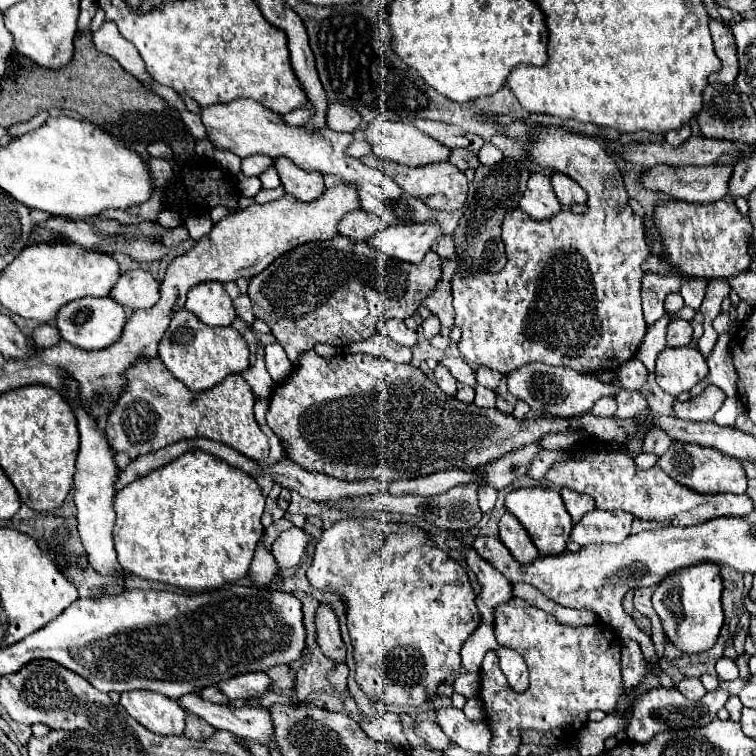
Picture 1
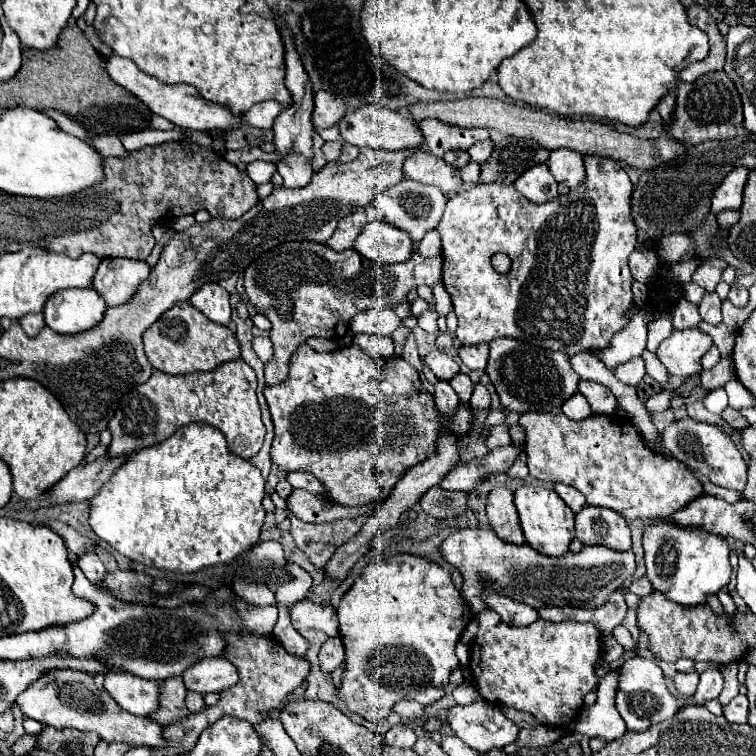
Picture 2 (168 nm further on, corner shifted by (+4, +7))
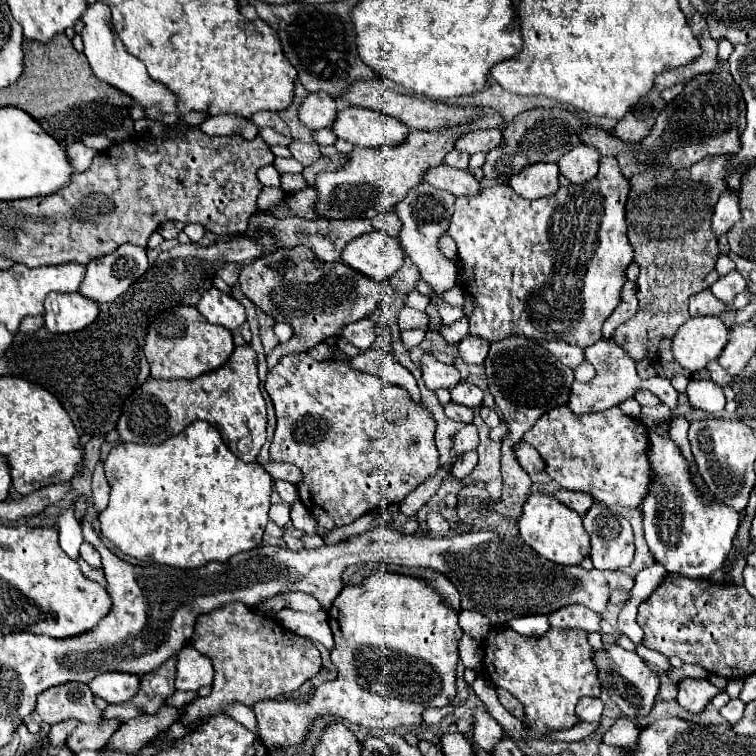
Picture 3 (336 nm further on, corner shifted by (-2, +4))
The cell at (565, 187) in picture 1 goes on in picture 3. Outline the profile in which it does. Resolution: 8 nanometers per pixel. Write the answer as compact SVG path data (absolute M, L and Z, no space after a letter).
M580 144L562 156L558 162L560 174L566 176L572 184L582 184L596 176L600 162L600 152L590 144Z

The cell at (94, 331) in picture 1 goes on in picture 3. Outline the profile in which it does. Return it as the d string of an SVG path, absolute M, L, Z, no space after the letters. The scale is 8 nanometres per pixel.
M50 292L44 300L44 326L54 334L78 332L92 324L98 316L98 304L82 298L82 294Z

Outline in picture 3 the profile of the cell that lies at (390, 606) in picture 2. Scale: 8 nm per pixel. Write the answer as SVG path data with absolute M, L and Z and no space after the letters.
M372 570L372 574L362 584L342 588L342 592L328 610L328 624L334 634L334 648L330 650L330 660L338 670L336 680L316 686L316 692L304 702L260 700L252 706L258 736L268 748L302 746L304 738L312 730L314 720L324 714L340 716L342 720L366 728L394 730L400 726L420 724L422 712L426 708L440 708L454 700L458 640L462 636L462 628L458 626L458 612L442 604L442 596L434 588L430 588L426 580Z

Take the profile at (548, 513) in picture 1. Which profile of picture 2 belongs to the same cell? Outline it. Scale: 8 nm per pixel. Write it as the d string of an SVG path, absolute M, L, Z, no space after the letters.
M522 485L514 491L514 503L520 515L520 525L526 535L526 543L550 557L564 555L574 537L574 513L566 507L566 503L556 495L554 489L538 487L538 485Z

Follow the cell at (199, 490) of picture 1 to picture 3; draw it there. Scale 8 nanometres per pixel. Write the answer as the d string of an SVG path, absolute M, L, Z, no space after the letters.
M194 422L162 444L120 442L106 456L104 472L110 484L110 502L98 520L102 534L128 556L190 570L212 560L226 562L230 556L252 550L262 542L268 522L272 478L258 462L246 464L238 460L224 446L220 432L208 422Z

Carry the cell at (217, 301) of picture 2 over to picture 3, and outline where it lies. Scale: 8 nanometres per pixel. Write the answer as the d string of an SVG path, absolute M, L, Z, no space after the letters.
M210 288L202 294L200 302L196 304L198 312L210 322L210 324L218 324L230 330L236 330L242 326L242 322L246 320L244 314L244 306L234 300L232 296L220 292L218 288Z

